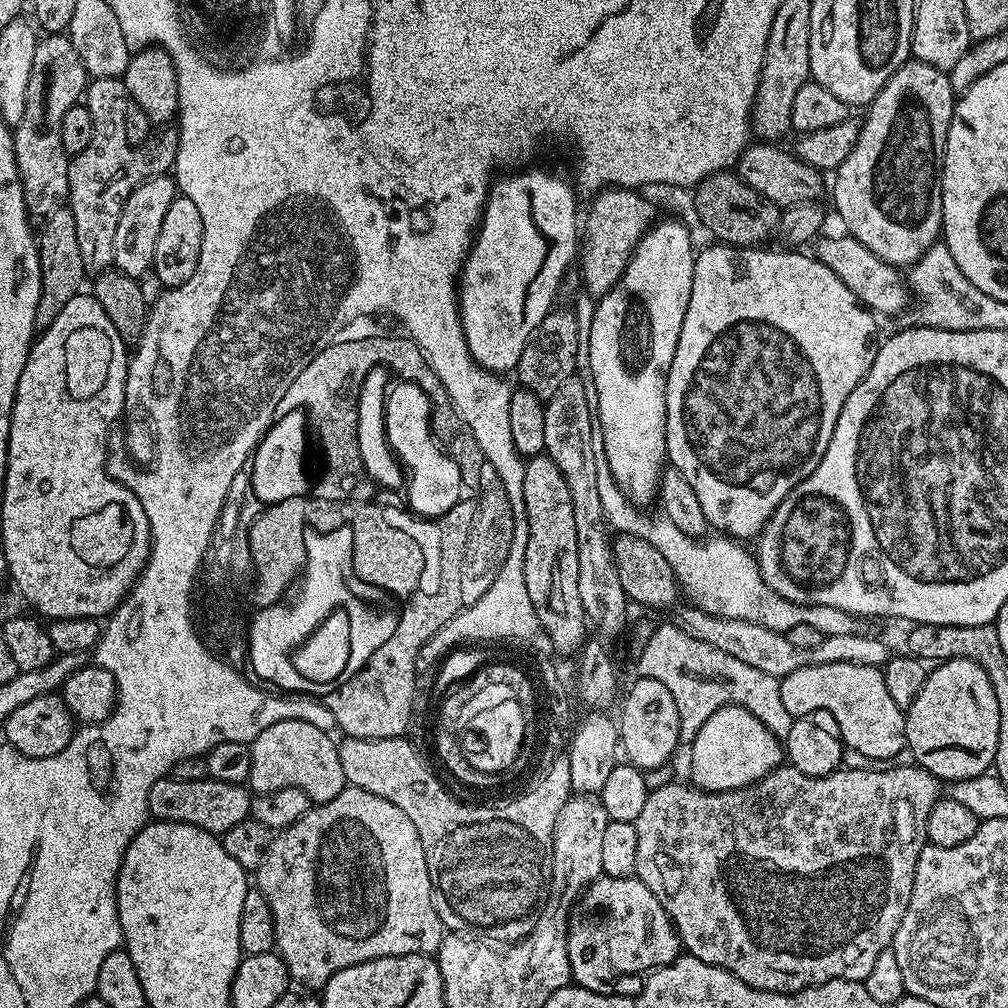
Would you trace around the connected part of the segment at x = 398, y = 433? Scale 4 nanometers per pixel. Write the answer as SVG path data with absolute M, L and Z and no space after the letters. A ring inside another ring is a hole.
M400 380L395 384L385 398L385 428L388 443L408 475L406 500L409 509L418 517L438 518L461 503L464 485L458 461L453 455L448 456L434 440L428 395L416 383Z

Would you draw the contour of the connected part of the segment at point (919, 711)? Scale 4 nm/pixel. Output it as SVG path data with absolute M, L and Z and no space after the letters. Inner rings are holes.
M958 658L937 663L929 671L918 698L904 714L904 742L911 759L941 782L969 780L985 775L995 765L998 750L998 698L994 698L994 686L986 678L986 670L978 662Z

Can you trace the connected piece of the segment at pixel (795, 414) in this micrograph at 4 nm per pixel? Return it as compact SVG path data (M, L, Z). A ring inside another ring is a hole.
M712 242L709 248L704 248L695 253L696 265L694 266L694 282L692 283L692 293L690 294L690 302L686 310L686 318L682 322L682 334L676 343L674 350L674 362L668 371L668 385L666 386L666 446L668 447L667 463L680 471L682 478L686 478L686 482L690 482L694 494L698 494L698 502L702 506L703 512L706 514L709 525L717 533L723 534L729 538L742 538L740 536L759 537L764 524L772 515L774 510L786 498L786 494L790 494L790 490L794 490L794 486L798 486L798 482L802 482L813 472L818 466L818 462L822 462L822 454L826 454L826 446L830 446L830 438L834 434L834 426L838 422L838 414L842 410L842 406L846 402L846 398L850 398L850 394L854 390L854 386L858 386L858 382L862 382L862 378L870 370L872 358L874 355L874 343L872 339L876 336L876 320L877 317L869 312L863 304L860 303L850 290L846 290L846 286L842 282L842 278L838 278L838 274L834 274L834 270L830 270L830 266L826 266L815 255L808 254L803 256L800 250L784 250L788 252L763 252L765 249L760 246L751 248L741 248L730 244L722 244Z

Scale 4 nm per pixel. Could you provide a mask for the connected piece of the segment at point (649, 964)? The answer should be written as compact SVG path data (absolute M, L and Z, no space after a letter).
M601 876L593 884L583 889L580 901L570 912L568 921L568 957L572 980L577 985L591 992L607 993L608 988L619 976L632 976L635 972L651 973L653 970L672 964L681 955L682 945L676 934L676 925L668 911L660 905L658 898L639 878L610 878Z

